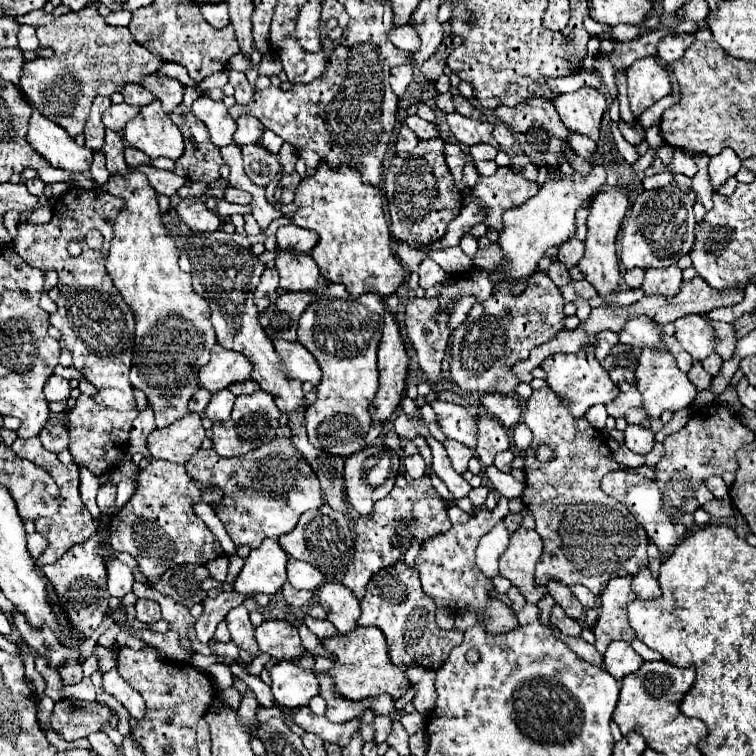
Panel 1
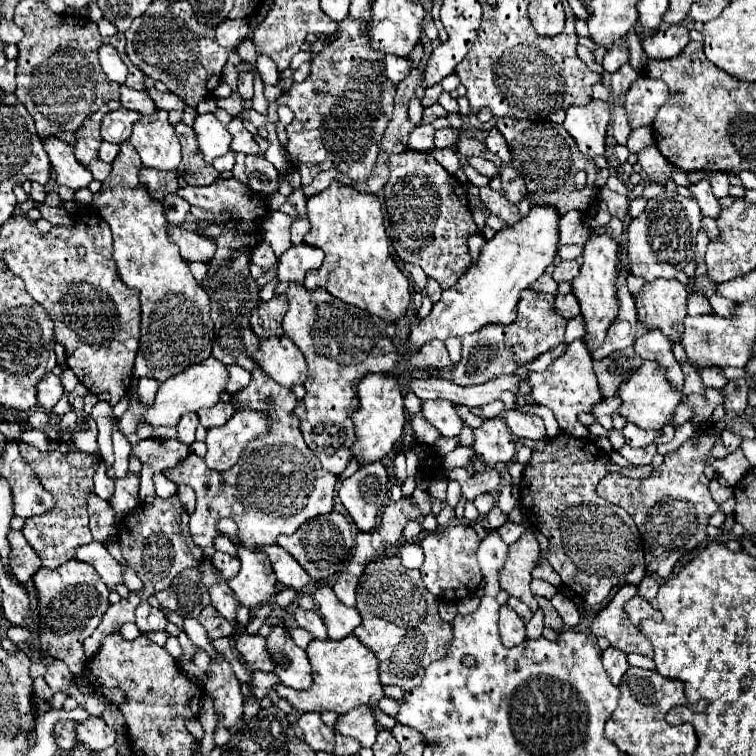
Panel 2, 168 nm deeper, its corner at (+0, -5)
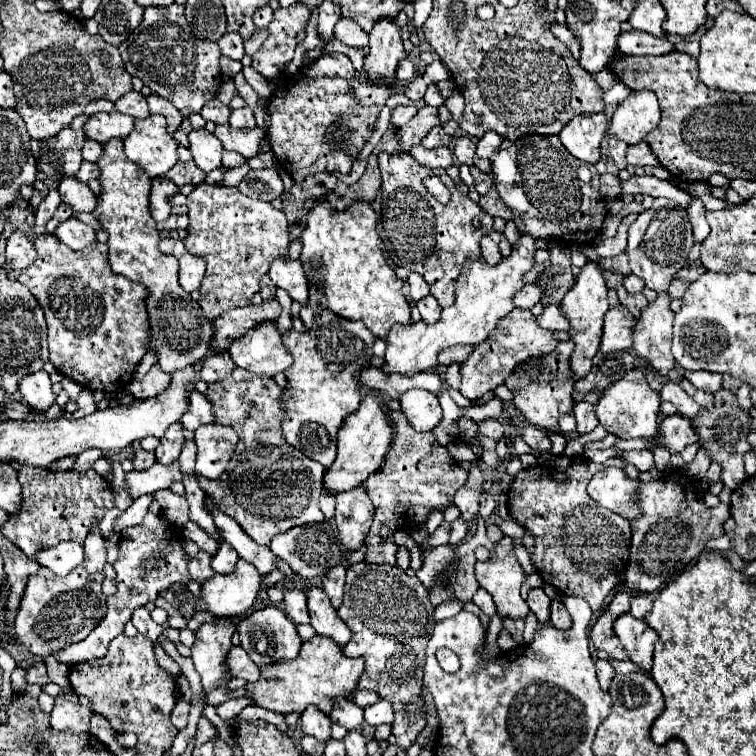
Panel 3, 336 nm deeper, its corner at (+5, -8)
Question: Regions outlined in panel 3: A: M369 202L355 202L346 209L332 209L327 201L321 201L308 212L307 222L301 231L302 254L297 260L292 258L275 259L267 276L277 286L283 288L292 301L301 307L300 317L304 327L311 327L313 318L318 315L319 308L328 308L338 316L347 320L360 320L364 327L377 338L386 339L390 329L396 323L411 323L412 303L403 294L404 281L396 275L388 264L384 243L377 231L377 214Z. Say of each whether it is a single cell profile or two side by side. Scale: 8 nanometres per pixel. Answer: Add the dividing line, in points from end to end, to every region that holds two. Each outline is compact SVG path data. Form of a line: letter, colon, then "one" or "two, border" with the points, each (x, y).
A: two, border (300, 259), (308, 286), (307, 300), (302, 306)

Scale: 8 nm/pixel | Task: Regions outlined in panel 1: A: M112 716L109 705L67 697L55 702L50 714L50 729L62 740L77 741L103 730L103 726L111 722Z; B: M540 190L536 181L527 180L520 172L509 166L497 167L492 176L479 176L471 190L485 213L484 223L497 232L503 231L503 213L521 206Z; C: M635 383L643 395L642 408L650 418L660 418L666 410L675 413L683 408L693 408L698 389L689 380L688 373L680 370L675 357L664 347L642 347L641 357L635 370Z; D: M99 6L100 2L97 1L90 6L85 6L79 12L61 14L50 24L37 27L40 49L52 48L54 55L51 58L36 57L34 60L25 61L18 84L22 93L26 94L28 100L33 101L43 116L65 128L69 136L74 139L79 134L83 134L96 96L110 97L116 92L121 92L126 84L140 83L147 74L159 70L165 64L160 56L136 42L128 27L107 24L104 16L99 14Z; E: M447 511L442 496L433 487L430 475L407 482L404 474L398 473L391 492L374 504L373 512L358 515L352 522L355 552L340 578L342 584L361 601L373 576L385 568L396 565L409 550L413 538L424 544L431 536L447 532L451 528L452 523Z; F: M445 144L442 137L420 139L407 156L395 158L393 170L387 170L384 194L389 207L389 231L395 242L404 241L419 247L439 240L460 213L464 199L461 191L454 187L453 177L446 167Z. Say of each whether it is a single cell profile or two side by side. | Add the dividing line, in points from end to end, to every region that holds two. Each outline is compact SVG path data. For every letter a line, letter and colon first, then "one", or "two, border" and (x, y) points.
A: one
B: one
C: one
D: one
E: one
F: one

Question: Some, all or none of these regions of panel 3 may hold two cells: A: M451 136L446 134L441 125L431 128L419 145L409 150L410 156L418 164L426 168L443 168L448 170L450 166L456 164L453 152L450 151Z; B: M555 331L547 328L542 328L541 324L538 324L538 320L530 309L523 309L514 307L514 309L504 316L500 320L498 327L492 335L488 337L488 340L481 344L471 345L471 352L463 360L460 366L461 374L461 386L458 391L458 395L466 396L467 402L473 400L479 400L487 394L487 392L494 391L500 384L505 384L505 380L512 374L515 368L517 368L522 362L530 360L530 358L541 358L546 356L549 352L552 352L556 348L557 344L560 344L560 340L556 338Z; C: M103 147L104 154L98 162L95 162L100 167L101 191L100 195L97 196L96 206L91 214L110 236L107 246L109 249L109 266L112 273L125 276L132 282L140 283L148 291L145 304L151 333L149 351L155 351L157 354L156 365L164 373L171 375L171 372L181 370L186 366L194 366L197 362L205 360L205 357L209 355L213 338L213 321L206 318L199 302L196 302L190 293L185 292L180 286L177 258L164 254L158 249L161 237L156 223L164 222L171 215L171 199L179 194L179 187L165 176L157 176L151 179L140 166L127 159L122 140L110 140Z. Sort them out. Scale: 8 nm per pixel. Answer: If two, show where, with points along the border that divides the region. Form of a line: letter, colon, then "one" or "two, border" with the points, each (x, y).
A: two, border (418, 145), (427, 148), (439, 145), (447, 147)
B: one
C: two, border (151, 179), (148, 209), (149, 214), (156, 222)

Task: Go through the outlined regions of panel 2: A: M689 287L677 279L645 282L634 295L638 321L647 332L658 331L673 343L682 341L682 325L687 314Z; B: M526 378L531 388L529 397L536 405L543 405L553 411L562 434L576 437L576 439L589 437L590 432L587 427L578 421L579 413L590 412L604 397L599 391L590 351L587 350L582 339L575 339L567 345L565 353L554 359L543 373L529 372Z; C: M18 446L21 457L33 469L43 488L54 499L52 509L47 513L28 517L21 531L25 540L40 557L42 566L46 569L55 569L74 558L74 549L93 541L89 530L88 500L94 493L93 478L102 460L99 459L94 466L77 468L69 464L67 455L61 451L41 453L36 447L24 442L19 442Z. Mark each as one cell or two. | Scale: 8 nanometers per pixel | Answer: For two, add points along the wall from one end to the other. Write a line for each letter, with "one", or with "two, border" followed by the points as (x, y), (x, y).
A: one
B: one
C: one

